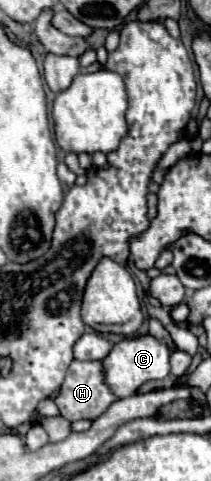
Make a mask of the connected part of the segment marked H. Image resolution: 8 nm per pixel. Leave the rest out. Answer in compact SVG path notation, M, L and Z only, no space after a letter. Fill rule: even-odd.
M74 360L66 372L66 380L54 398L60 414L68 420L96 420L118 398L104 384L100 362Z

